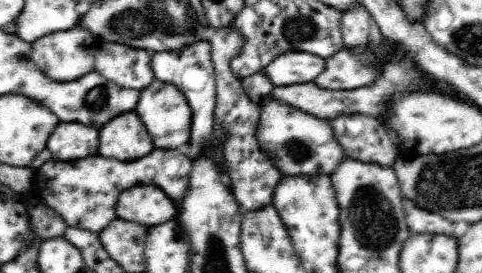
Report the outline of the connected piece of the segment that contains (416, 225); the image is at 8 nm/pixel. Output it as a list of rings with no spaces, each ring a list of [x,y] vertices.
[[[403,199],[403,207],[405,221],[411,233],[444,234],[454,238],[455,226],[451,220],[444,218],[438,213],[429,213],[422,208],[418,208],[408,199]]]

